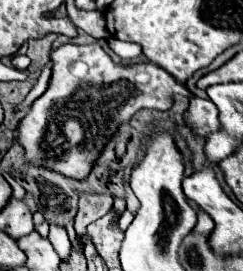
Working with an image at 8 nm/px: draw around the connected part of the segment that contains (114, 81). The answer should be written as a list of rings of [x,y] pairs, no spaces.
[[[98,42],[88,46],[64,44],[52,50],[50,60],[54,62],[50,86],[20,122],[18,140],[30,164],[48,166],[68,178],[86,178],[110,136],[122,122],[130,120],[134,112],[142,108],[168,110],[172,94],[192,96],[186,84],[178,84],[178,80],[168,76],[158,64],[116,64]]]

